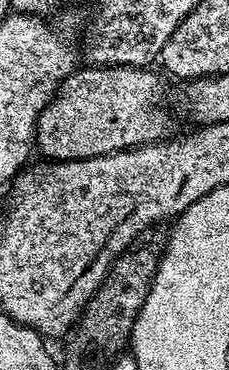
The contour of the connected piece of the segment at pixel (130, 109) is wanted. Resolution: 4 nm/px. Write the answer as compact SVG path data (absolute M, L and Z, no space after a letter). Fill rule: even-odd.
M83 66L64 78L55 96L40 112L38 131L37 131L37 148L38 151L44 152L46 159L51 162L62 162L64 160L88 160L94 156L104 156L114 152L124 152L130 148L138 148L140 144L156 144L159 140L168 139L171 132L171 116L163 109L163 80L164 77L158 71L150 67L134 68L133 66L113 66L112 68L96 68L94 66Z

